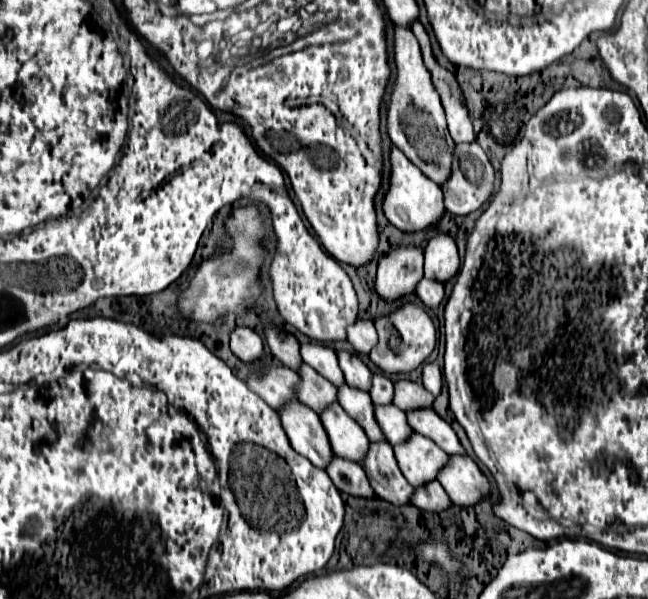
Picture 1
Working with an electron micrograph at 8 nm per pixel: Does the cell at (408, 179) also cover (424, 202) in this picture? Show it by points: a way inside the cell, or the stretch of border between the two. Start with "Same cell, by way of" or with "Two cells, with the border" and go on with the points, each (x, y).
Same cell, by way of (423, 188)

